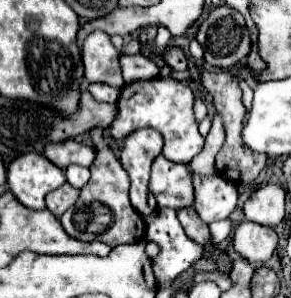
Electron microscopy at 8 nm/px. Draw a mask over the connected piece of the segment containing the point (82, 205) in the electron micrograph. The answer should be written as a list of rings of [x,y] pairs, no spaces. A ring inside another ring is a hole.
[[[96,127],[90,131],[90,136],[97,145],[97,159],[91,167],[91,179],[81,189],[77,203],[63,215],[63,229],[79,241],[103,241],[111,247],[123,243],[137,243],[145,237],[145,223],[143,217],[129,203],[129,177],[119,157],[105,141],[104,130]]]

